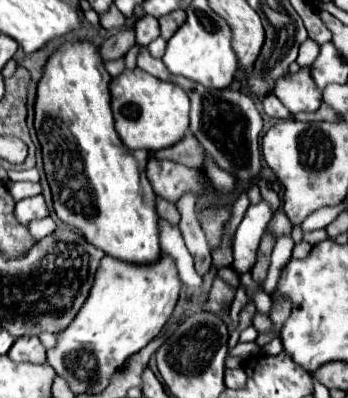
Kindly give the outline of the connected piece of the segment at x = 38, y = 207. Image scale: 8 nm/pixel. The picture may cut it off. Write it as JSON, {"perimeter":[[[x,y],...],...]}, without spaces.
{"perimeter":[[[42,195],[38,197],[30,197],[30,199],[22,199],[16,203],[16,219],[26,225],[30,223],[32,219],[42,219],[42,217],[48,217],[48,207],[46,207],[46,201]]]}

